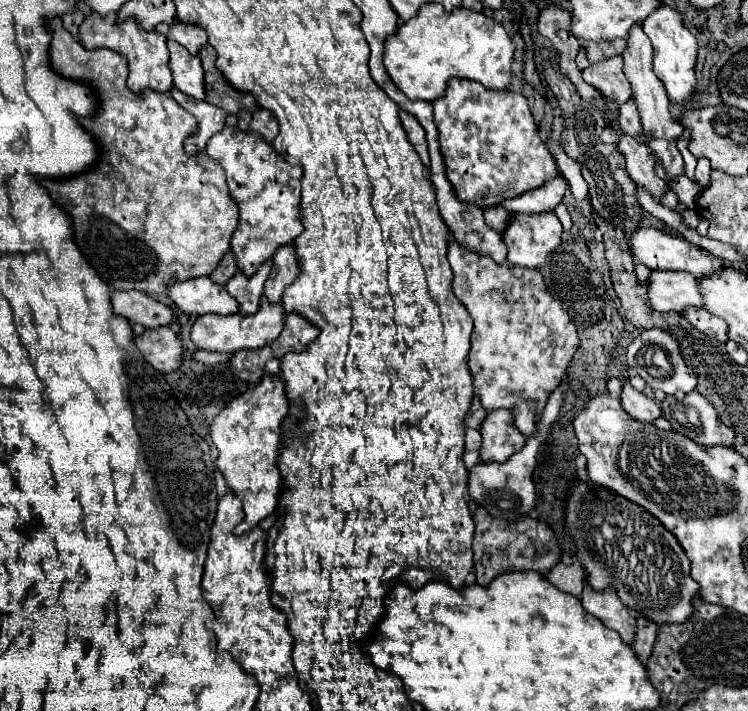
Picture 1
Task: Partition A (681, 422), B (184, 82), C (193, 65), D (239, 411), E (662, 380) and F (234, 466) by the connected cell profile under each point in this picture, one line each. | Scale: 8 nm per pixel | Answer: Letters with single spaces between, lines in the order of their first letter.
A
B C
D F
E

